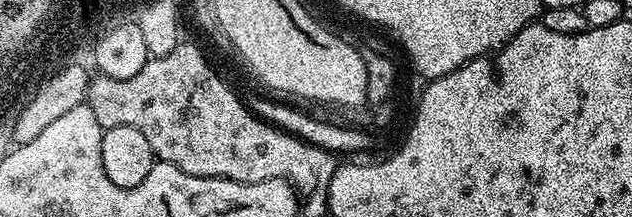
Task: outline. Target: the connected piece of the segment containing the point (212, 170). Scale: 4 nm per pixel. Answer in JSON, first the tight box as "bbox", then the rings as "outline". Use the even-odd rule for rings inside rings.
{"bbox":[86,43,331,198],"outline":[[[179,43],[174,50],[169,51],[166,55],[159,57],[151,56],[144,63],[144,67],[140,67],[140,71],[136,71],[136,75],[132,75],[132,79],[112,79],[111,77],[95,76],[90,82],[90,88],[86,91],[86,101],[90,106],[92,115],[96,115],[96,123],[100,123],[103,130],[112,127],[136,127],[136,131],[141,131],[144,139],[148,139],[148,147],[152,147],[155,158],[158,161],[167,161],[176,167],[180,167],[180,171],[184,171],[188,175],[196,175],[197,177],[223,177],[229,181],[239,181],[240,183],[260,183],[264,179],[280,179],[281,181],[289,181],[295,190],[303,198],[310,197],[318,188],[323,188],[324,173],[322,177],[322,169],[329,170],[331,168],[331,154],[323,149],[318,149],[314,145],[307,144],[298,136],[291,133],[283,132],[279,128],[275,128],[268,121],[262,120],[257,114],[251,112],[249,106],[241,96],[237,97],[232,90],[226,86],[226,81],[206,62],[206,57],[194,45],[185,45]]]}

